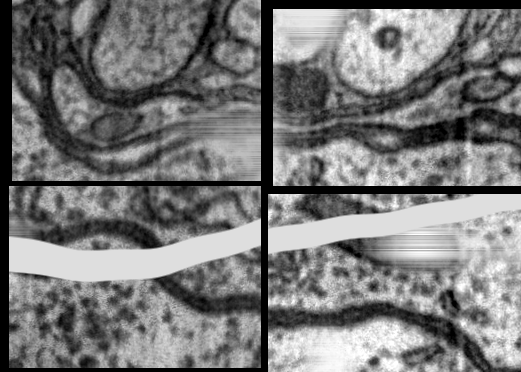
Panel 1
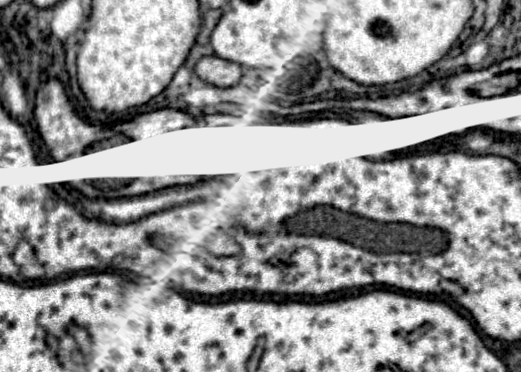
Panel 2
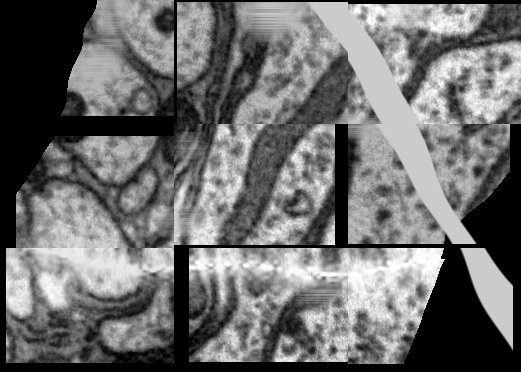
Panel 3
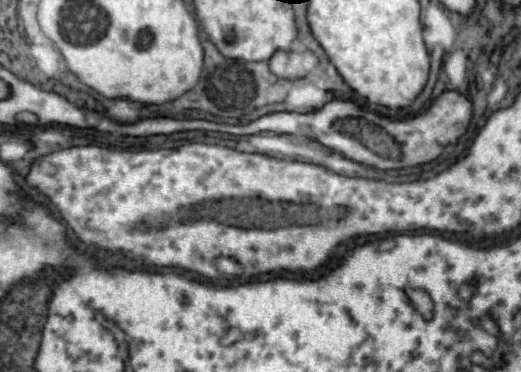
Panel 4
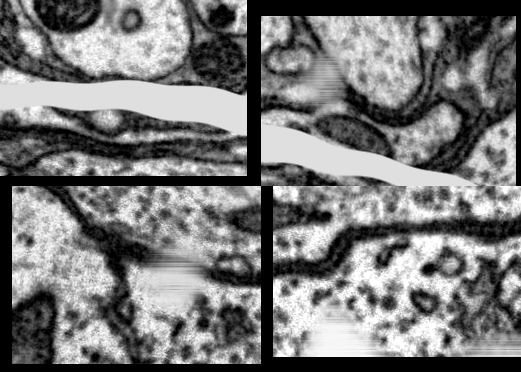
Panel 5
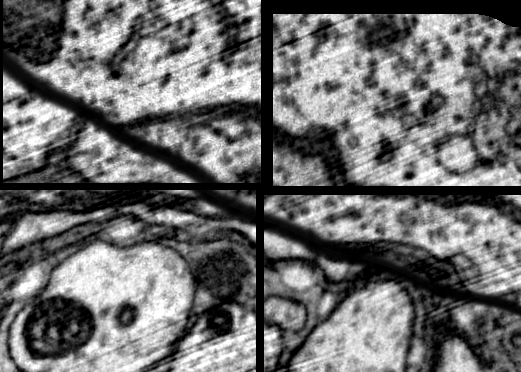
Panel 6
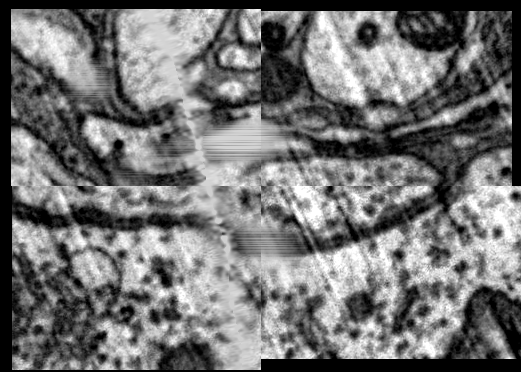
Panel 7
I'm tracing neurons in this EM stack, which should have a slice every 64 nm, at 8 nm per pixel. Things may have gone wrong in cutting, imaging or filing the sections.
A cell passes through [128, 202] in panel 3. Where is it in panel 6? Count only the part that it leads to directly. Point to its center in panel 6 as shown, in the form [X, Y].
[286, 314]

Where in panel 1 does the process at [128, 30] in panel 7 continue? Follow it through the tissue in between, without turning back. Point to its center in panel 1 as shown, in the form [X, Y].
[156, 20]

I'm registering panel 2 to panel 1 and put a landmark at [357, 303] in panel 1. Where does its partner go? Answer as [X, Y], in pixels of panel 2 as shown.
[355, 288]

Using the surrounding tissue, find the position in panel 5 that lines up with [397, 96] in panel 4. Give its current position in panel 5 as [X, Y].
[394, 102]

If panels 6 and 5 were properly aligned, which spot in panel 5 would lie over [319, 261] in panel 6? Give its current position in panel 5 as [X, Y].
[315, 108]

